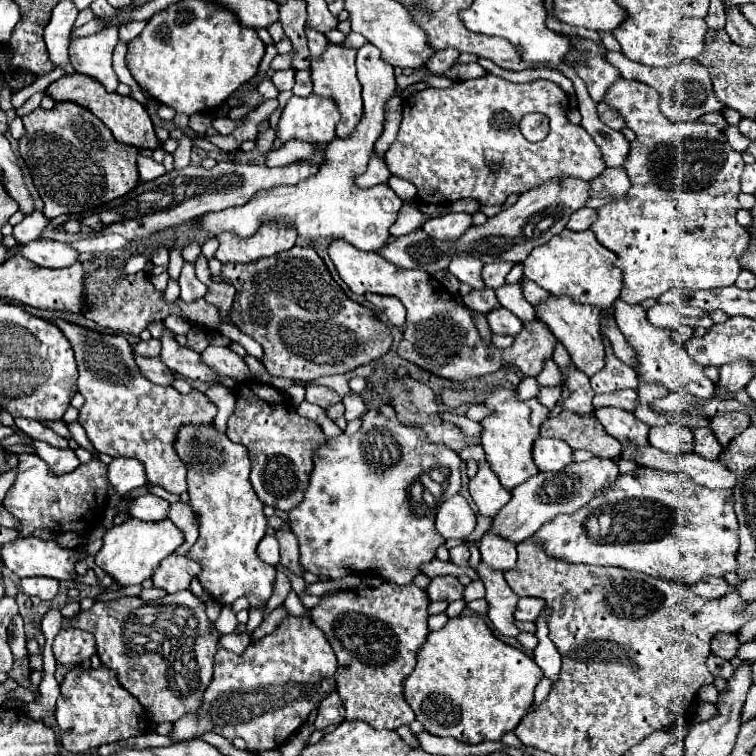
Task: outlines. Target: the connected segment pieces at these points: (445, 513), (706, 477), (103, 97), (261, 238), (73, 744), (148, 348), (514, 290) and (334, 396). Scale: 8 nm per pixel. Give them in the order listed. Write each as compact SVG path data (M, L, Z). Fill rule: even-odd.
M455 494L441 504L435 526L445 540L449 538L465 540L475 530L475 514L471 512L467 500L461 494Z
M635 446L635 448L637 448L639 466L683 472L699 486L711 490L731 490L737 484L737 476L719 460L705 460L693 452L685 456L661 454L661 450L653 450L653 446L645 446L645 448Z
M77 72L75 74L65 74L57 82L51 82L47 86L45 94L51 96L55 102L75 102L75 104L91 110L113 132L113 136L123 144L131 144L135 148L149 148L149 150L155 150L157 146L161 146L161 142L155 136L155 128L153 128L153 122L151 122L145 106L139 104L137 100L133 100L131 96L109 94L91 76L83 76L83 74L77 74Z
M265 222L251 238L239 238L231 232L221 232L215 258L225 262L253 262L263 256L273 256L281 250L295 246L297 230L293 226L281 226L277 222Z
M77 664L73 670L69 670L61 682L61 696L57 700L55 718L61 730L63 748L79 754L95 750L103 744L141 736L149 730L149 716L145 714L145 708L119 684L117 672L107 666L83 668L83 664Z
M151 338L151 340L147 340L147 342L141 340L141 342L135 346L135 350L137 350L137 354L141 354L141 356L159 356L159 352L161 352L161 342L155 340L155 338Z
M505 284L501 288L495 290L497 294L497 300L501 302L501 306L509 308L519 320L527 322L527 320L535 320L535 314L533 314L533 308L531 304L523 298L521 294L521 284Z
M311 384L311 386L305 388L305 400L311 402L311 404L317 404L321 408L329 408L331 404L341 402L341 396L337 392L333 392L331 388L327 388L327 386Z

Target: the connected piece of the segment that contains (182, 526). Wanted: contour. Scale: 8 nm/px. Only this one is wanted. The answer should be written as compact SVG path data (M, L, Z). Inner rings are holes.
M175 502L175 504L171 504L168 518L169 520L173 520L179 526L179 530L183 530L183 534L185 534L185 542L183 542L183 546L179 546L175 550L175 554L187 554L187 550L197 540L197 524L195 524L195 516L193 516L189 504L187 502Z

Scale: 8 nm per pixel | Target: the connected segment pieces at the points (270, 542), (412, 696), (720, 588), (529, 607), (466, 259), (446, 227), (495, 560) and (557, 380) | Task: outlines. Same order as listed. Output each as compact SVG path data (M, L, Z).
M267 534L267 536L259 542L257 552L259 552L259 558L261 558L263 562L267 562L267 564L271 564L271 566L277 566L277 562L279 562L279 542L277 542L275 536L269 536L269 534Z
M457 616L441 630L429 632L413 672L403 680L403 692L427 732L479 744L515 730L533 704L533 690L541 676L543 670L533 658L493 636L481 616Z
M706 576L701 582L693 584L691 590L695 594L699 594L699 596L705 596L705 598L713 600L713 598L723 598L725 594L729 594L731 592L731 586L727 584L724 576Z
M519 598L517 610L515 610L515 620L535 622L535 618L541 614L543 606L545 606L545 600L541 600L541 598Z
M455 252L451 256L449 264L449 272L465 284L469 284L471 288L485 288L485 284L481 282L481 270L483 263L475 256L470 256L466 252Z
M447 214L439 218L431 218L423 224L423 232L431 238L453 242L471 226L471 214Z
M485 532L479 540L479 550L481 550L481 560L497 570L509 570L517 562L517 544L509 542L493 532Z
M553 360L545 362L545 368L537 376L537 382L541 386L559 386L561 384L561 374L559 374L559 368L557 368L557 364Z

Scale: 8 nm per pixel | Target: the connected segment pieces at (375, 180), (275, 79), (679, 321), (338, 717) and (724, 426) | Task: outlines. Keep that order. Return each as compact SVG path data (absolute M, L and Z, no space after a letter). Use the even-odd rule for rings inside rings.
M375 154L371 156L369 160L369 168L365 174L357 176L357 184L361 188L367 188L367 186L375 186L375 184L381 184L381 182L387 182L389 180L389 170L387 170L387 164L383 162L383 158L377 158Z
M293 68L279 70L279 72L275 72L275 74L271 76L271 82L273 82L273 86L275 86L277 90L291 90L293 84L295 84L293 76L295 76L295 70L293 70Z
M655 304L647 310L647 318L653 326L659 328L679 328L683 324L687 326L703 326L703 328L711 328L713 320L709 318L709 314L701 308L693 308L687 304Z
M333 690L329 694L329 698L325 698L319 706L319 712L317 712L317 720L315 720L315 728L323 730L327 728L329 724L341 724L345 720L345 708L337 696L337 692Z
M723 414L723 416L715 416L711 420L711 430L715 430L717 442L725 448L729 444L729 440L733 440L737 434L741 434L747 426L749 426L749 418L745 418L743 414Z

